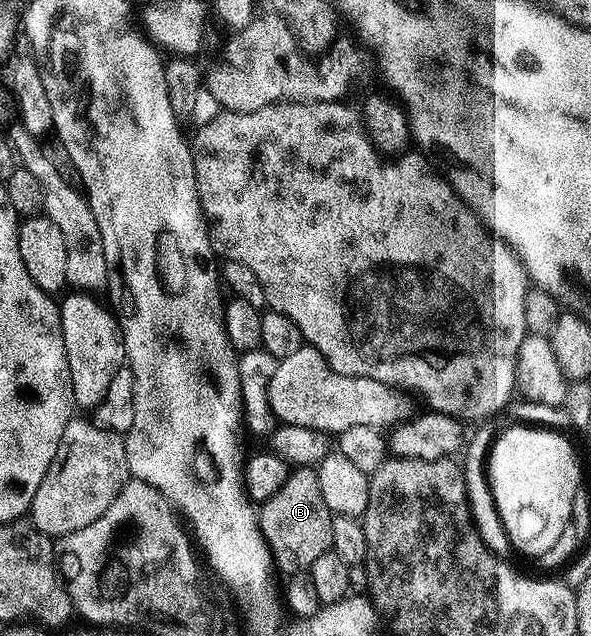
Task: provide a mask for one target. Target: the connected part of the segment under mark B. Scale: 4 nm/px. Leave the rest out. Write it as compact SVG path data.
M294 467L287 482L259 508L261 533L273 555L276 571L284 574L308 572L315 558L333 547L333 518L333 513L327 510L327 502L323 502L316 467Z

